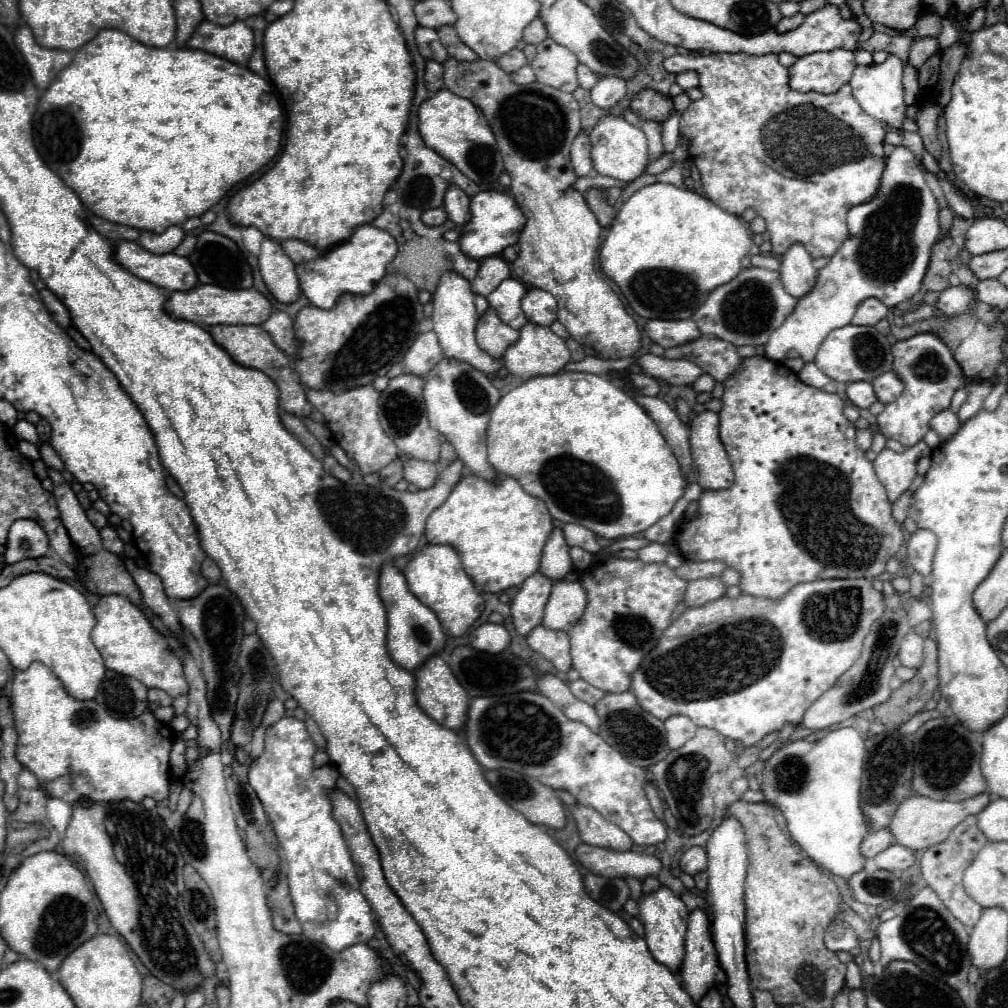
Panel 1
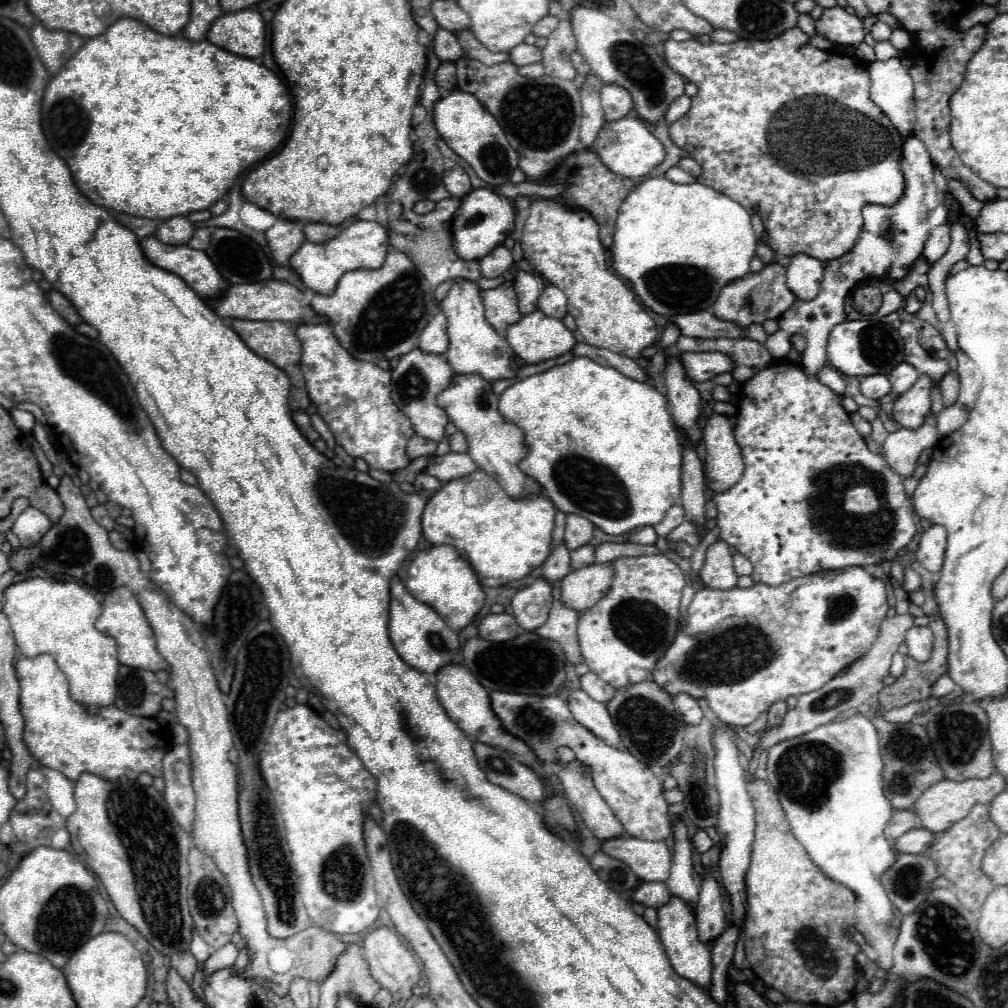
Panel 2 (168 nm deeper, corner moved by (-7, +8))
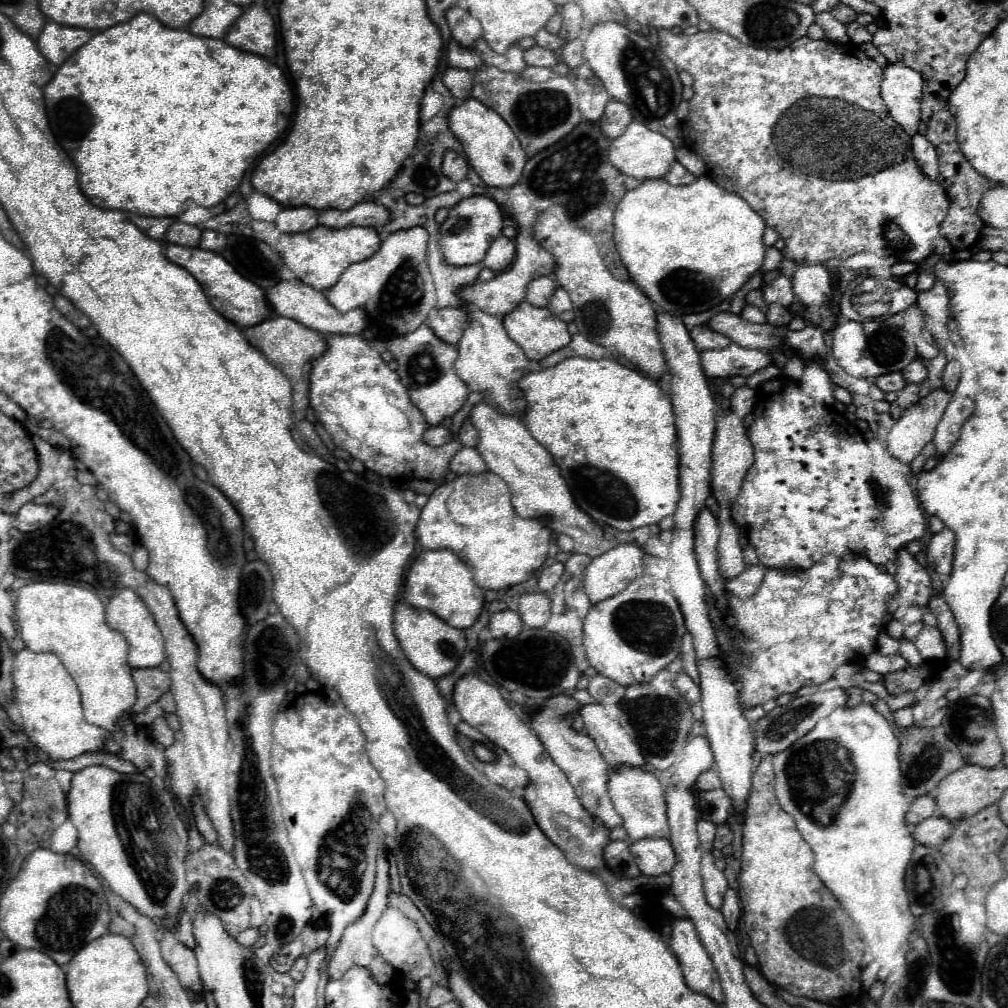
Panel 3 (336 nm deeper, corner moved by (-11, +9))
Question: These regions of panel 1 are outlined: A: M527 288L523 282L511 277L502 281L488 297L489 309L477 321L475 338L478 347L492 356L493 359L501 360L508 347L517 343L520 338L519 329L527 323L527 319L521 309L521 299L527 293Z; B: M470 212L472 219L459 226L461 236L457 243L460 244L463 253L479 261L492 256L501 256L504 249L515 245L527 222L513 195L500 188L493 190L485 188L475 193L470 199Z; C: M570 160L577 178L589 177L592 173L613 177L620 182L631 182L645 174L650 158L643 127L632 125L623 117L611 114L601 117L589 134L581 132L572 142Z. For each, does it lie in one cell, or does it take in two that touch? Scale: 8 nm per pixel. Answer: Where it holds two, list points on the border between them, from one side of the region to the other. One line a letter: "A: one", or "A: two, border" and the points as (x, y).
A: two, border (489, 308), (505, 324), (518, 330)
B: one
C: two, border (589, 134), (590, 158), (594, 172)

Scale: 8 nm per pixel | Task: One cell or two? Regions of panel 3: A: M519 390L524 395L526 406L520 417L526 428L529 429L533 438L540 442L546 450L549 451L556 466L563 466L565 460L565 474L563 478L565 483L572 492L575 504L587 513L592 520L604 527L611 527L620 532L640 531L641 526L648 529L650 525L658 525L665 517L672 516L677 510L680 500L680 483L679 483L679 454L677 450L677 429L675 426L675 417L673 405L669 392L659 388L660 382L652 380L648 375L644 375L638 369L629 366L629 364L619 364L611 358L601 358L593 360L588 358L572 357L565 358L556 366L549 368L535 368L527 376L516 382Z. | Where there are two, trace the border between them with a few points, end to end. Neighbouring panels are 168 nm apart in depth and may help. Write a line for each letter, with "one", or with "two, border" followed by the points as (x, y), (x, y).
A: one

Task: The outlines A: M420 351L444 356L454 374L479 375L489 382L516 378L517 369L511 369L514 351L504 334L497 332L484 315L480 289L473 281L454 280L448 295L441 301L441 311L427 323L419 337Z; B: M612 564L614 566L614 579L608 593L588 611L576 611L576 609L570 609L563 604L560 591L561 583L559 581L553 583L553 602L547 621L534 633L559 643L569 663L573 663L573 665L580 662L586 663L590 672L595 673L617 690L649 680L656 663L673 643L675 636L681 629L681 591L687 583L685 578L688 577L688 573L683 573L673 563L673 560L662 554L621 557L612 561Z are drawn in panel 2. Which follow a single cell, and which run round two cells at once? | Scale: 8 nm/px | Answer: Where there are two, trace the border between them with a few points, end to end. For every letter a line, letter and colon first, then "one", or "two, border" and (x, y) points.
A: two, border (441, 311), (447, 322), (448, 347), (443, 353), (444, 355)
B: two, border (578, 611), (576, 642), (580, 652), (579, 662)

